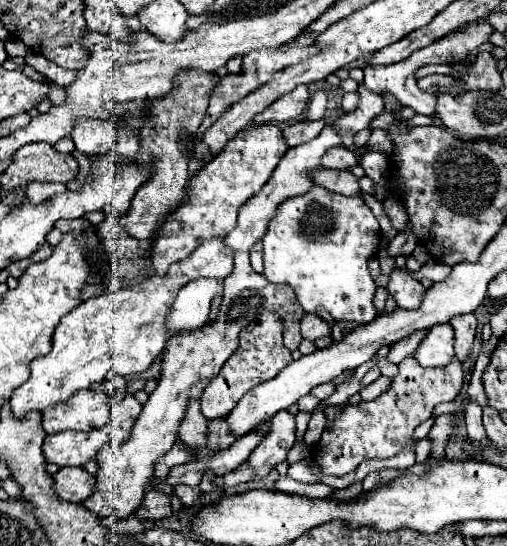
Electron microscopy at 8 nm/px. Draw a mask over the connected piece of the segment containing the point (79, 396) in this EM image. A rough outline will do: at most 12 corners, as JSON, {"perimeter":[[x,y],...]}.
{"perimeter":[[82,389],[70,401],[48,408],[48,435],[92,431],[110,419],[110,397]]}

